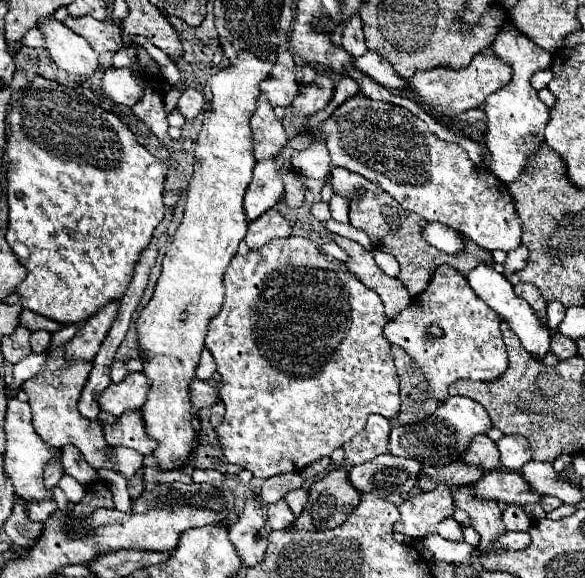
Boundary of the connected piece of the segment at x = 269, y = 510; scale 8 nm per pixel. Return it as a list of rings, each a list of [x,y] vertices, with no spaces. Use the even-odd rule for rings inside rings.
[[[278,500],[276,504],[268,504],[266,506],[266,514],[268,514],[268,524],[272,530],[280,530],[280,528],[288,528],[294,524],[294,514],[288,508],[286,500]]]

